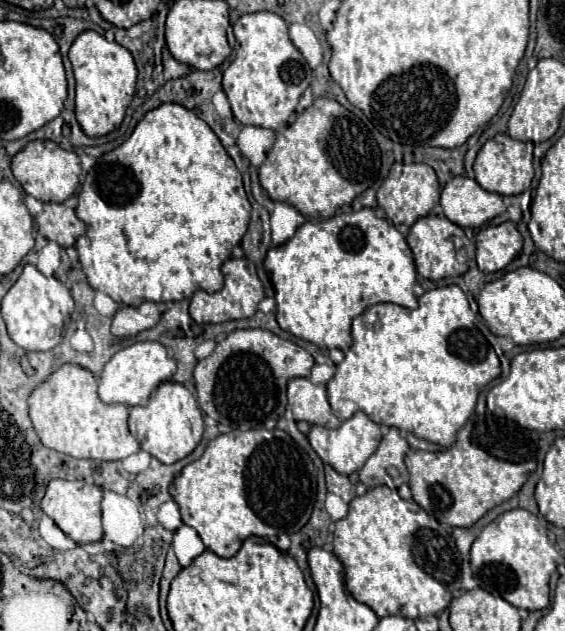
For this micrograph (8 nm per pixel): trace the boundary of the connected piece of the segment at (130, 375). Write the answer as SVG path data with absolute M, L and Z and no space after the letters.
M135 342L119 350L103 368L99 378L99 398L105 404L125 404L125 406L143 406L147 404L151 392L165 380L171 380L175 374L175 360L167 354L165 346L159 342Z

